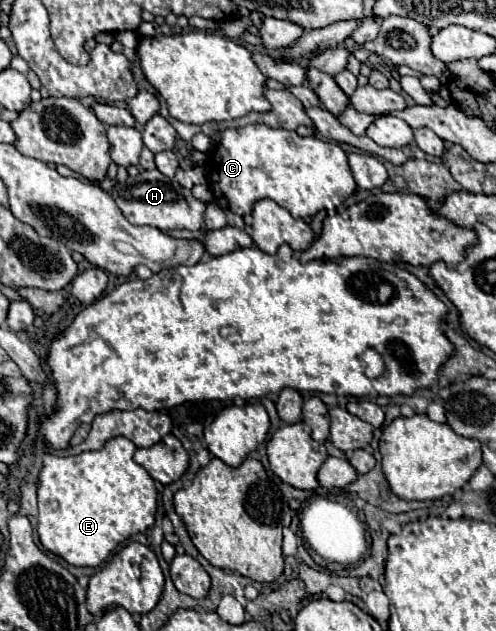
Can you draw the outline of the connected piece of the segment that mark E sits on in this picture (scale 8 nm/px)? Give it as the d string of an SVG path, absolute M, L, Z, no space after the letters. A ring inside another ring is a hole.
M113 437L99 451L85 451L79 455L43 455L43 469L39 475L37 501L39 501L39 523L37 533L41 545L63 557L75 567L99 567L105 563L115 547L127 537L145 533L155 523L157 511L157 489L151 475L133 461L135 445L127 437Z

